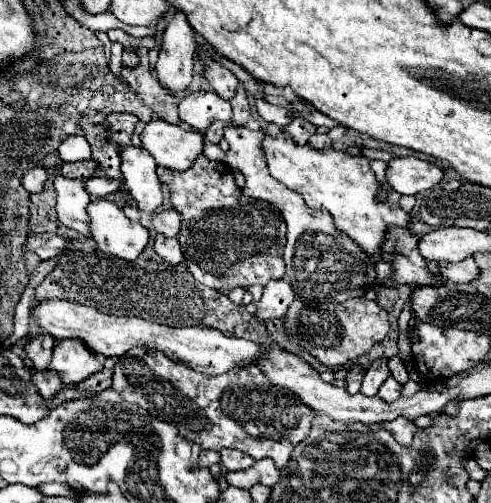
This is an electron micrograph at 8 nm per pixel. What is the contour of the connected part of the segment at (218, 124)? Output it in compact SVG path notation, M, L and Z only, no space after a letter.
M215 121L207 131L205 131L205 137L209 139L209 141L213 141L213 143L219 143L221 139L223 139L223 129L227 129L227 127L231 127L233 123L225 123L225 121Z

